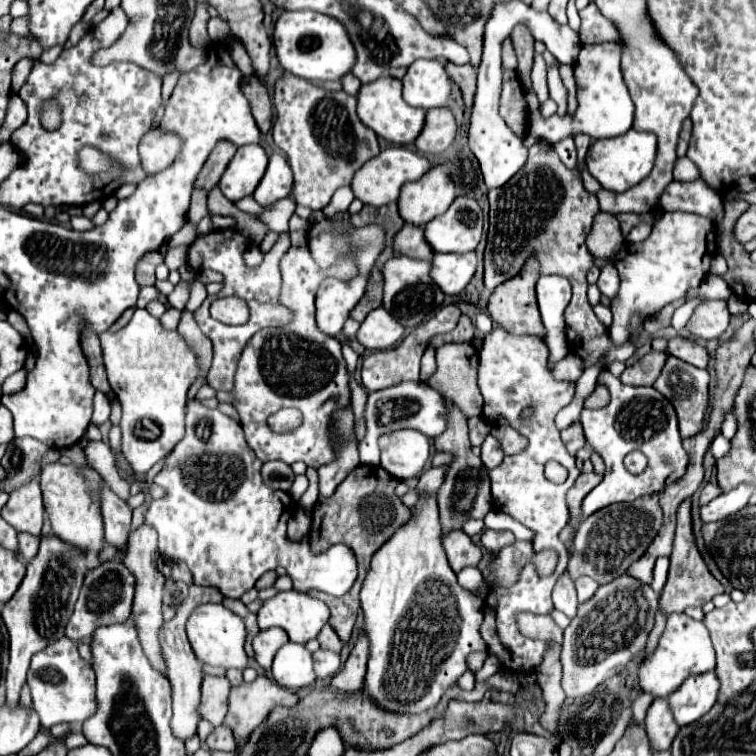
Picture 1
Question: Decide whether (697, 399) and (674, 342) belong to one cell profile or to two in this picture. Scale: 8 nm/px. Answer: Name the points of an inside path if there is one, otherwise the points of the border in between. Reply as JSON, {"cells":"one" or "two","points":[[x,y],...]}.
{"cells":"two","points":[[670,356],[677,357],[677,359],[681,359],[681,361],[686,361],[687,363],[694,365],[695,367],[700,367],[703,369],[709,368]]}

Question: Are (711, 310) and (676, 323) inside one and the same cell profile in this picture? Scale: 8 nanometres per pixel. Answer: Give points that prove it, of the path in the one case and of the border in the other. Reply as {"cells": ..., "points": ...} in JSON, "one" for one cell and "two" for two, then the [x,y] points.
{"cells":"two","points":[[683,333],[685,325],[691,318],[695,307],[702,303],[702,300]]}

